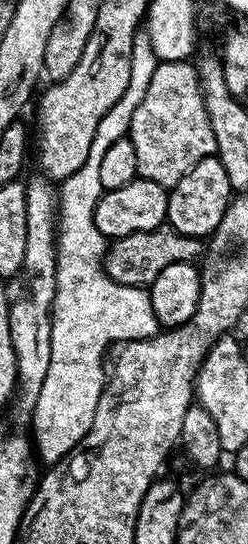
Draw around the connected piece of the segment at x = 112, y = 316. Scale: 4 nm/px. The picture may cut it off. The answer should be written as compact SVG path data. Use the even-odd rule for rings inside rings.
M143 29L138 30L135 45L131 49L131 81L127 81L127 89L123 97L99 121L99 129L93 138L89 150L89 160L78 169L72 179L62 182L59 187L59 222L55 227L57 237L56 285L52 303L51 323L51 358L47 365L47 376L43 377L43 386L36 398L35 409L31 416L31 439L35 444L35 455L45 465L58 463L79 441L83 441L94 420L95 406L107 382L107 367L102 361L110 343L129 342L131 340L149 339L158 334L160 323L153 313L150 297L144 288L127 287L110 279L105 273L103 256L107 250L107 240L95 225L95 205L103 194L99 181L99 161L103 153L116 139L124 139L129 134L131 117L143 101L143 93L147 93L147 85L151 85L151 73L155 73L159 60L155 49L151 49L151 37Z

